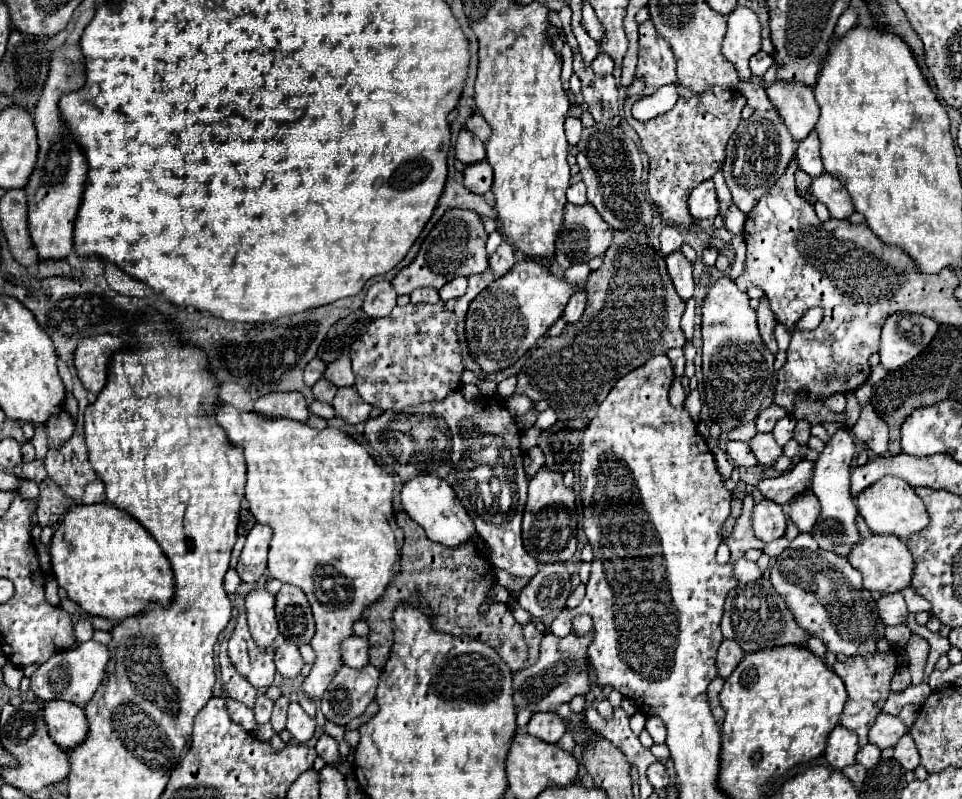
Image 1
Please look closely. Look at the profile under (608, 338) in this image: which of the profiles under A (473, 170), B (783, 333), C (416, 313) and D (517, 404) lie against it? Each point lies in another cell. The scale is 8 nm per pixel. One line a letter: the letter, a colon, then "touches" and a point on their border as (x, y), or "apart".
A: apart
B: apart
C: apart
D: touches (525, 395)

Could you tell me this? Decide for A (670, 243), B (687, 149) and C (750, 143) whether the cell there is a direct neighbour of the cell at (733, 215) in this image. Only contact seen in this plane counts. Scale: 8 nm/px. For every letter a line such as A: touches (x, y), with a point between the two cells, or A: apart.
A: apart
B: touches (715, 171)
C: touches (730, 193)

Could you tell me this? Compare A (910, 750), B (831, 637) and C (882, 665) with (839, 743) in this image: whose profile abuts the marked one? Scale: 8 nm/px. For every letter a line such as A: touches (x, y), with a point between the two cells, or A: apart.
A: apart
B: apart
C: touches (850, 730)

